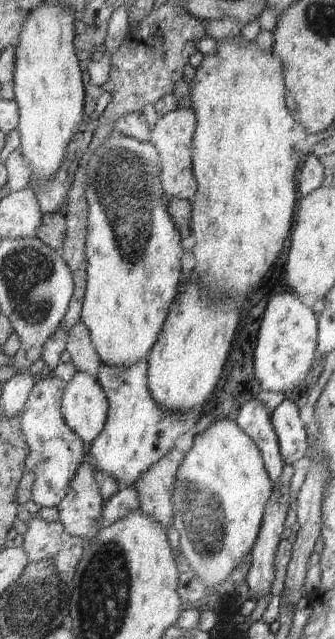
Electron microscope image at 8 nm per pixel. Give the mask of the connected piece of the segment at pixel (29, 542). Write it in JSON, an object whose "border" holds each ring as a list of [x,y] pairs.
{"border":[[[39,513],[29,523],[24,533],[23,549],[31,564],[39,560],[55,563],[58,576],[70,588],[72,579],[83,555],[83,541],[79,536],[72,536],[60,521],[47,522]]]}

